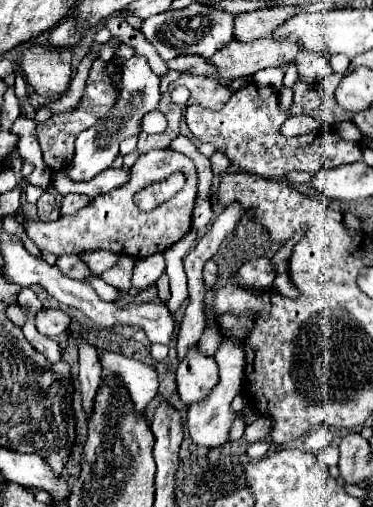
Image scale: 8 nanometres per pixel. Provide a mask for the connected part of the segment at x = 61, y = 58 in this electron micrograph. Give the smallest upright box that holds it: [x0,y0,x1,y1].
[23,44,71,100]

